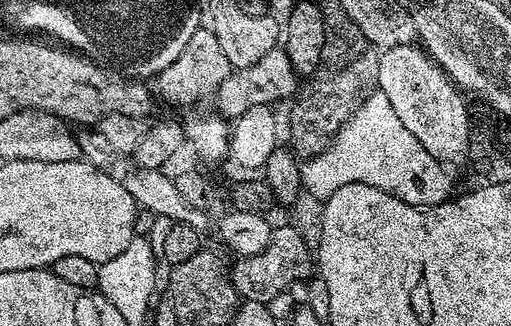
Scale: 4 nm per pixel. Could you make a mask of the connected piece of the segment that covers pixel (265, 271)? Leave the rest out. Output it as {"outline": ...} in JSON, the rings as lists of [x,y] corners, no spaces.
{"outline":[[[276,225],[272,241],[265,250],[259,254],[238,257],[235,260],[236,263],[232,269],[230,267],[229,275],[232,286],[242,299],[271,304],[294,281],[303,282],[312,277],[315,270],[315,256],[302,234],[305,235],[296,225]]]}

